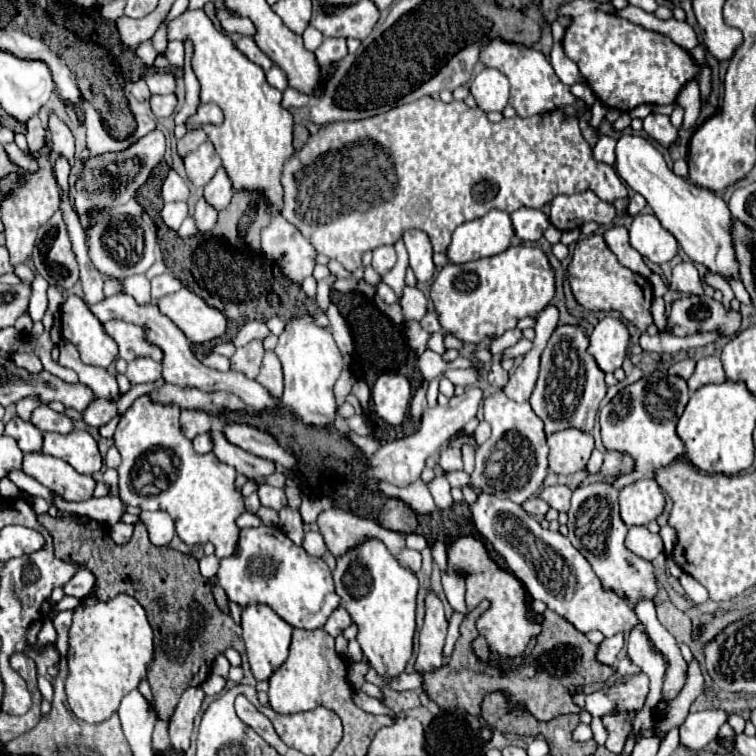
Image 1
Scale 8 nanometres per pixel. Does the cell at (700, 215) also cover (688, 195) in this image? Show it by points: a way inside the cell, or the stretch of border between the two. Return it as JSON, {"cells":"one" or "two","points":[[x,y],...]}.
{"cells":"one","points":[[696,205]]}

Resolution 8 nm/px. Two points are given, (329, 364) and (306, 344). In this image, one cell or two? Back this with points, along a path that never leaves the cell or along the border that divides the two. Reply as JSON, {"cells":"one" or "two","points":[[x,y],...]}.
{"cells":"one","points":[[320,357]]}

